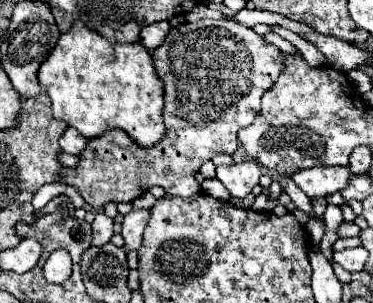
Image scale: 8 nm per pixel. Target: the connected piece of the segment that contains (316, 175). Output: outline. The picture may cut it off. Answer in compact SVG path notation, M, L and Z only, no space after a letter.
M315 167L293 175L293 181L299 185L299 189L311 199L321 199L345 189L349 179L351 171L347 167Z

